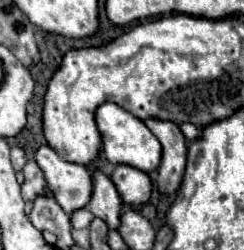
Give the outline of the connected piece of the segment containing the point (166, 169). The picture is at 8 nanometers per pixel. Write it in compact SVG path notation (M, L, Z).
M146 119L144 123L162 143L162 163L160 163L158 181L156 181L158 191L162 195L172 195L180 189L184 169L186 169L186 155L188 155L186 137L182 135L180 127L170 121Z

